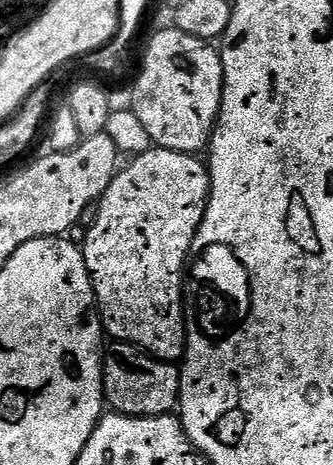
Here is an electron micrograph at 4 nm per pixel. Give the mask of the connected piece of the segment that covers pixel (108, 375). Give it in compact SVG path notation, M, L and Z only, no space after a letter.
M111 341L102 359L102 392L104 402L115 414L137 418L174 414L178 409L181 369L173 362L161 362L145 350L127 342Z

